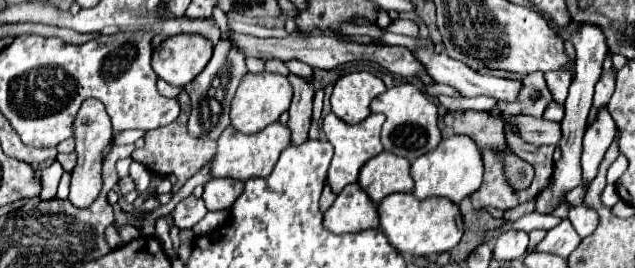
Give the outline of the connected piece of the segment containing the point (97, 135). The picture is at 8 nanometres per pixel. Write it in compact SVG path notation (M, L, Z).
M85 100L77 114L77 124L75 124L75 144L77 144L77 156L79 162L71 174L71 192L69 192L69 202L75 208L87 208L95 202L95 198L101 192L103 180L101 180L101 150L105 144L111 140L111 124L109 116L105 112L105 106L99 100Z

